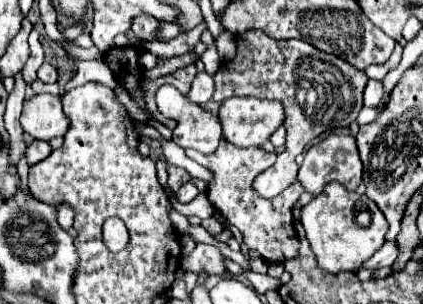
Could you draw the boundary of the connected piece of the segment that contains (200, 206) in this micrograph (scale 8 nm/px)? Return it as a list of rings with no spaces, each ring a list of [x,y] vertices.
[[[166,191],[173,209],[185,216],[196,216],[201,220],[213,216],[215,209],[208,201],[204,193],[200,193],[194,200],[188,204],[181,204],[174,193]]]

